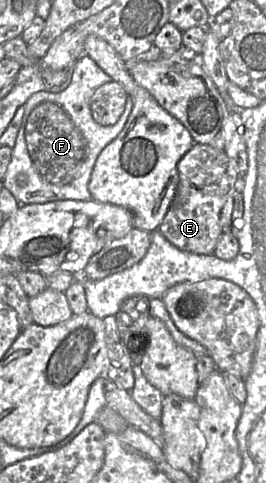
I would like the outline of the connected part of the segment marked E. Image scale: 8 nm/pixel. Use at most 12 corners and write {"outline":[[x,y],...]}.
{"outline":[[194,143],[158,231],[212,254],[239,177],[224,150]]}

